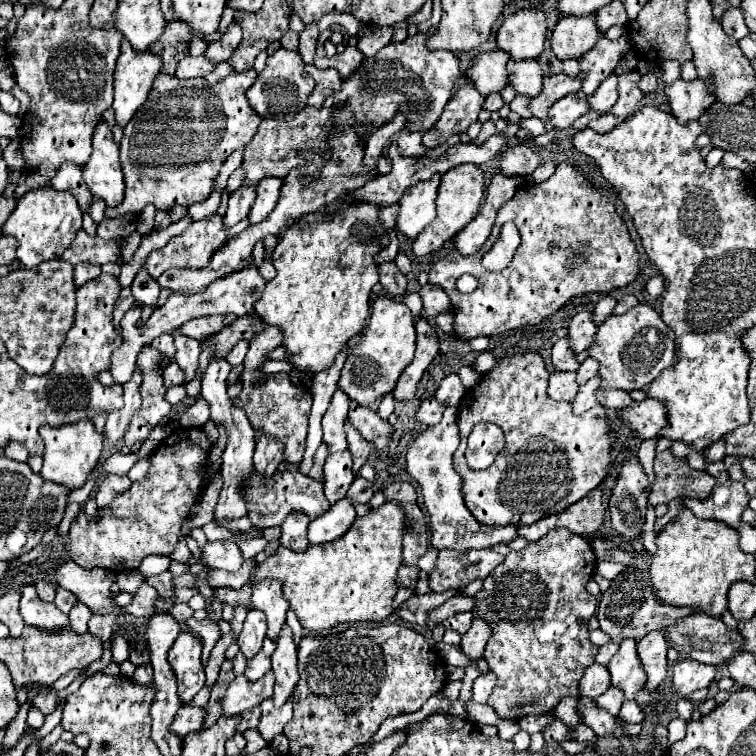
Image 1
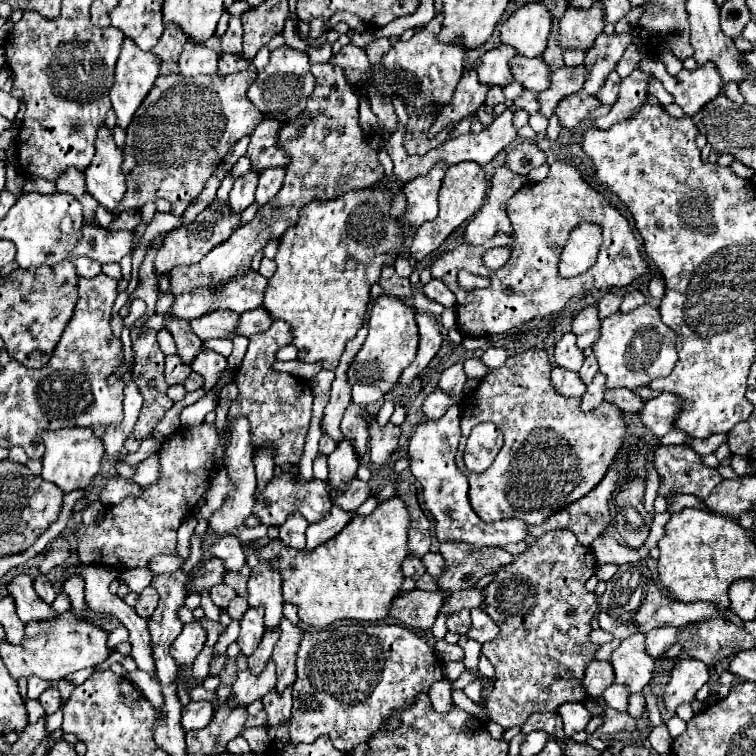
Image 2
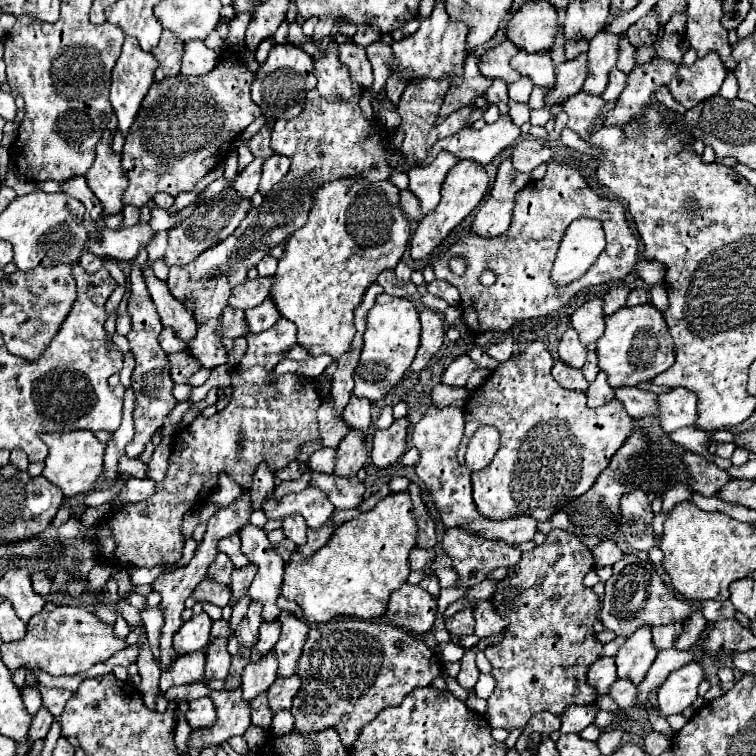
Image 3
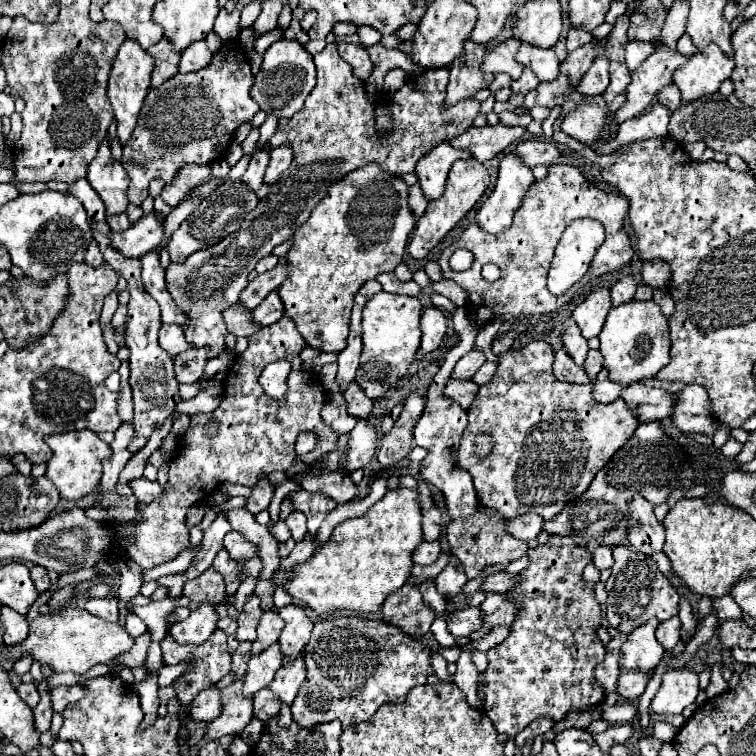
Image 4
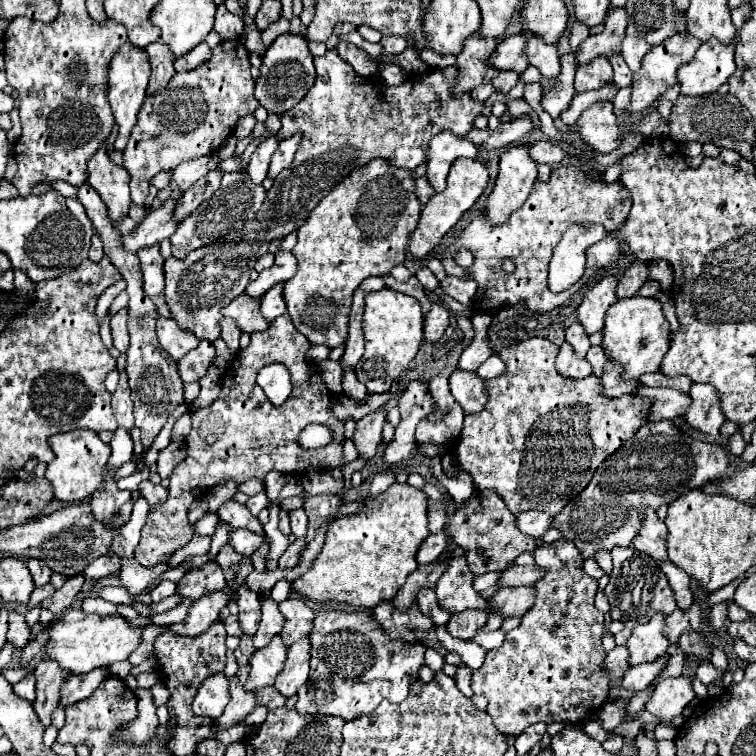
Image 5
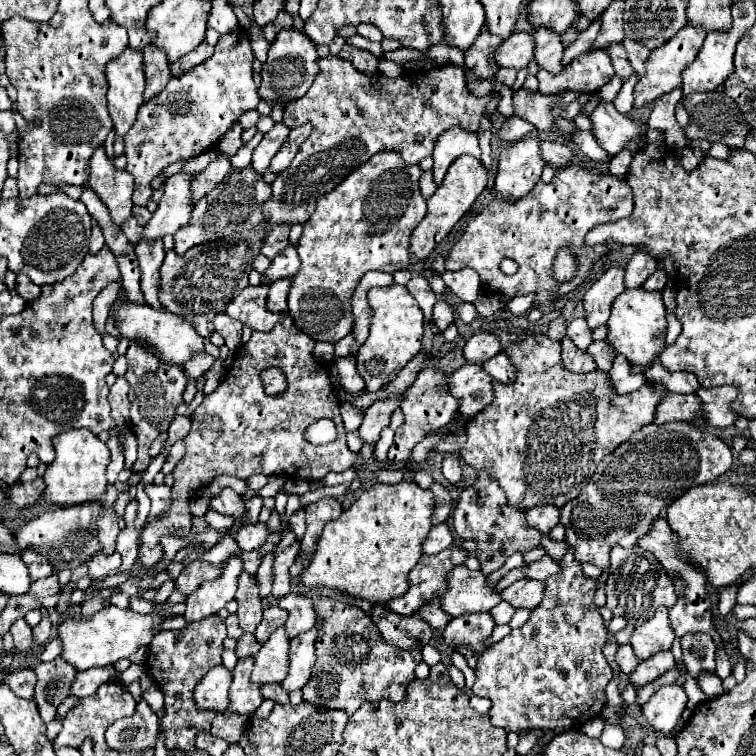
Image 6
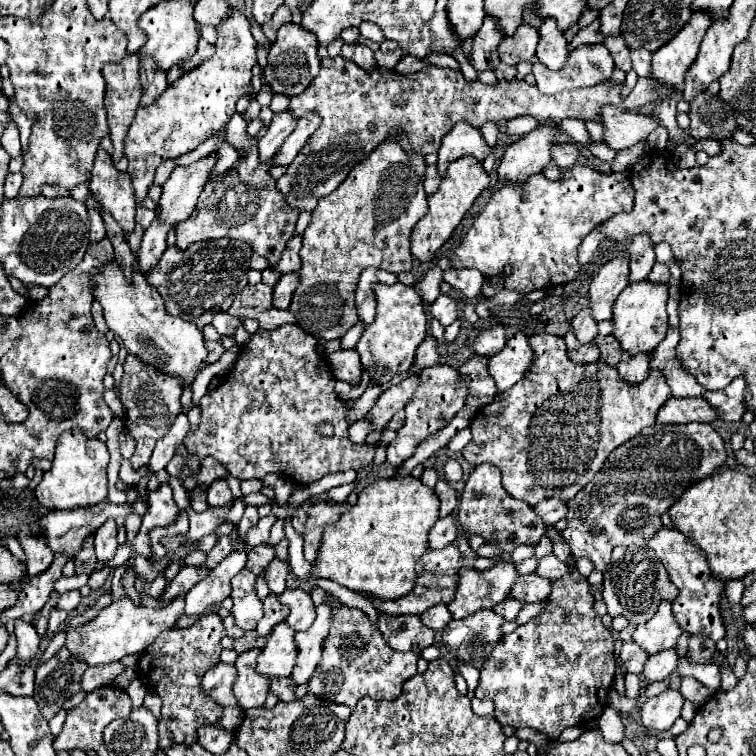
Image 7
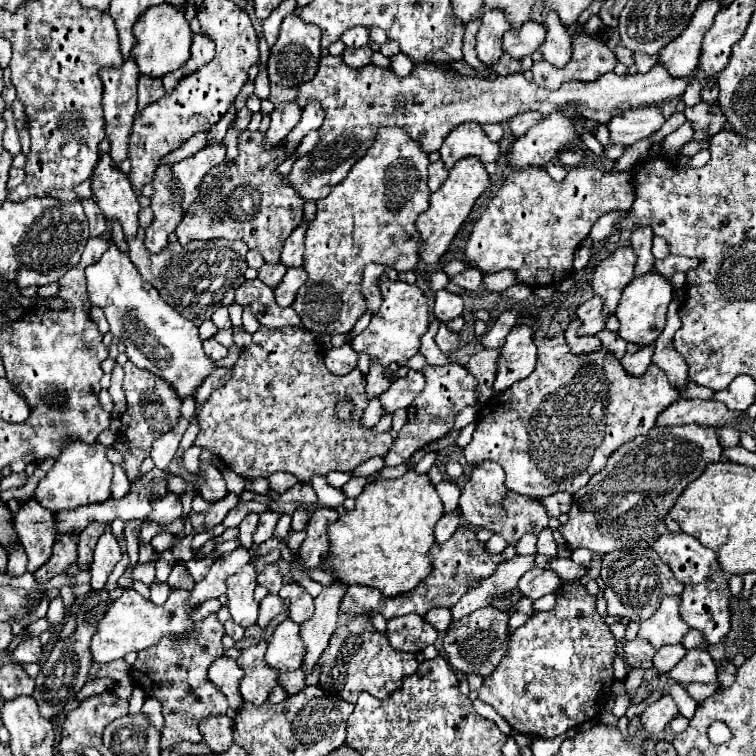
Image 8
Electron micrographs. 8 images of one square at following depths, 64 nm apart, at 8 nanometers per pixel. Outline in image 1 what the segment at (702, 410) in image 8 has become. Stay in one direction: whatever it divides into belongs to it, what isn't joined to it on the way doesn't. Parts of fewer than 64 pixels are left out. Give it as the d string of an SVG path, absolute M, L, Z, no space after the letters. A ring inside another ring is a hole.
M598 390L598 402L604 408L612 408L612 410L620 410L632 404L628 392L620 392L620 390Z

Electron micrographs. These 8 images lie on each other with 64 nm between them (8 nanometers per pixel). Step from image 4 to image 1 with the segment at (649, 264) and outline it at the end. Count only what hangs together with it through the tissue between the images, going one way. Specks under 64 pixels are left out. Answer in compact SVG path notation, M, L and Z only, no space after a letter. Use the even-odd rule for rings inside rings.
M562 162L546 182L522 182L518 186L516 194L500 208L492 234L480 252L460 256L452 250L430 268L428 276L430 284L444 288L450 296L454 314L452 336L472 340L540 324L570 298L590 292L610 292L630 284L638 276L638 270L636 246L616 208L578 170ZM504 222L518 226L522 244L506 270L488 272L482 266L482 256L498 240ZM462 274L472 274L478 280L478 288L472 294L460 294L456 288L456 280Z

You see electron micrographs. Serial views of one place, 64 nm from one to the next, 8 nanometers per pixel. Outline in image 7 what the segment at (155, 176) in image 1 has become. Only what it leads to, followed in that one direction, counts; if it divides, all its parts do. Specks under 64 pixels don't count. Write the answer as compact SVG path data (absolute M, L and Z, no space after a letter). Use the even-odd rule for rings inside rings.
M232 8L230 18L218 26L216 54L186 76L180 76L180 80L170 84L150 106L140 106L136 112L136 118L124 138L128 158L126 172L132 178L136 202L142 202L148 196L154 172L162 160L192 152L198 148L198 144L220 132L232 114L236 114L236 102L240 98L246 96L248 100L256 100L256 94L252 94L250 86L254 64L256 40L252 38L250 22L236 8Z

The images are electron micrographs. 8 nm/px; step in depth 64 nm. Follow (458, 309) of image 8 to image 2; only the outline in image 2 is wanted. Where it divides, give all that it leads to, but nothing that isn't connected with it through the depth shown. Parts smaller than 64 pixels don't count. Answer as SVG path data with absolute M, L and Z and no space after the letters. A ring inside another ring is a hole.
M418 314L416 324L420 330L420 342L418 342L418 354L416 360L402 372L400 376L400 386L408 388L412 380L430 364L430 360L436 356L442 344L442 334L440 334L440 324L436 322L434 316L430 314Z

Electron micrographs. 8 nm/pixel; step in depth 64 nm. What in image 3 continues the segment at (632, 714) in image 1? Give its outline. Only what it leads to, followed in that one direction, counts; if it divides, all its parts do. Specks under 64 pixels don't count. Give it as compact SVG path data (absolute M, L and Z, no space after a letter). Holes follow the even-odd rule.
M693 647L685 651L679 651L675 648L660 651L646 678L639 685L638 694L640 696L636 698L636 708L644 708L648 702L648 694L659 688L670 672L693 661L694 653Z

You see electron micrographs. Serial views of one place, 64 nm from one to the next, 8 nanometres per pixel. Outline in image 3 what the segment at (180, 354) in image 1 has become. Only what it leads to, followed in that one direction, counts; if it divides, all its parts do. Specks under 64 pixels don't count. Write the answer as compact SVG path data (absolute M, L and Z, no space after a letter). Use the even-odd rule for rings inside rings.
M148 264L142 266L142 272L144 272L148 292L156 306L162 326L172 328L176 332L176 336L188 346L196 338L194 316L188 316L188 312L184 312L184 308L180 308L180 302L168 292L168 286L154 276L154 272Z

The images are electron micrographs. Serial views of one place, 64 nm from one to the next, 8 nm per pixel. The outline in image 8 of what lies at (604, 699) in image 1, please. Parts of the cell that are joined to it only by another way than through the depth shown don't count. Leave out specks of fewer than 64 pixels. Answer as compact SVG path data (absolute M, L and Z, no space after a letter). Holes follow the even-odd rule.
M674 644L674 646L668 646L668 648L660 648L652 658L652 668L656 672L660 672L660 674L666 674L678 664L678 660L684 656L684 652L686 650L680 644Z

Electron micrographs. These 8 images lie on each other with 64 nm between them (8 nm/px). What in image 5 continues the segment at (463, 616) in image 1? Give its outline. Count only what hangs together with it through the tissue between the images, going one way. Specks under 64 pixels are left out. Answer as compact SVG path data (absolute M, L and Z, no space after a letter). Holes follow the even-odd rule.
M464 610L464 612L452 614L446 628L454 638L470 640L486 624L486 620L488 620L488 612L484 610Z

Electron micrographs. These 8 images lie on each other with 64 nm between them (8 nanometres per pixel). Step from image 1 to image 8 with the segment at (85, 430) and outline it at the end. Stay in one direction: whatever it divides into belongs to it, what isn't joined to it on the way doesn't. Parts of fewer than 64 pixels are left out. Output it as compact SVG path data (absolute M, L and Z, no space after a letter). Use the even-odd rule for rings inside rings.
M80 440L68 442L52 470L40 480L34 498L54 514L60 510L74 510L86 504L98 504L110 498L112 484L112 462L106 458L106 446L102 444L86 444Z

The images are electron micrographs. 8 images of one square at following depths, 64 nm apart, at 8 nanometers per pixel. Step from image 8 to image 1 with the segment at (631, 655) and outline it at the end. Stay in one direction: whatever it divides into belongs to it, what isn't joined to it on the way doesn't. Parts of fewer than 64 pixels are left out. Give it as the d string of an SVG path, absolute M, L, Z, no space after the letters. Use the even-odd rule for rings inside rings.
M592 664L586 668L582 680L580 680L580 696L588 696L588 698L596 698L600 694L604 694L606 690L610 688L610 676L608 676L608 670L606 666L600 666L600 664Z

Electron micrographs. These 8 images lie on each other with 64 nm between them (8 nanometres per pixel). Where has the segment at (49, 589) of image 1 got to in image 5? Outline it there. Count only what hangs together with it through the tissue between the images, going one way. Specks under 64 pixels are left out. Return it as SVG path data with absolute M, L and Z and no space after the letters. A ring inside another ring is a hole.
M28 560L28 570L30 570L36 586L44 586L44 584L50 582L52 570L44 562L40 562L40 560Z

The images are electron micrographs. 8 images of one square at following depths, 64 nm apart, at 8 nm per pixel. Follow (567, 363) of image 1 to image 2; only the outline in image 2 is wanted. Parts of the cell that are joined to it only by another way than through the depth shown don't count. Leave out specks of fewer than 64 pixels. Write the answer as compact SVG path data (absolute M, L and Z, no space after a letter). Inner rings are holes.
M572 332L564 334L562 340L556 342L554 358L556 358L556 364L560 368L572 370L572 372L578 372L582 368L584 356L582 356L582 350L576 348L576 336L572 336Z

